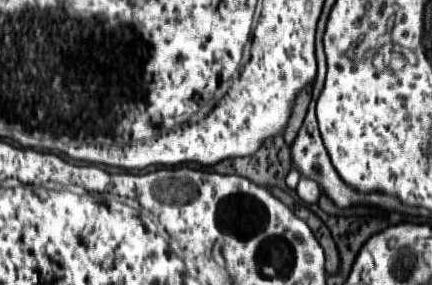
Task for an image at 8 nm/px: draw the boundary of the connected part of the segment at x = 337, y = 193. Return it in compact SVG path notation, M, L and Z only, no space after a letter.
M320 58L320 66L318 66L318 76L316 76L316 84L314 84L314 98L312 98L312 104L308 108L308 114L306 114L306 120L298 132L298 138L294 140L292 144L292 164L300 170L300 174L304 178L310 178L314 180L326 194L328 198L334 200L336 206L340 208L346 208L350 204L376 204L380 208L396 208L396 200L388 200L388 196L384 196L382 192L372 192L372 194L364 194L364 192L354 192L354 188L346 188L348 184L344 184L340 180L340 176L336 176L336 170L332 168L332 162L328 160L328 152L322 144L322 138L320 138L320 132L318 132L318 122L316 122L316 114L314 114L314 102L316 102L316 96L322 92L322 86L324 86L324 76L326 76L326 66L324 66L324 60Z

